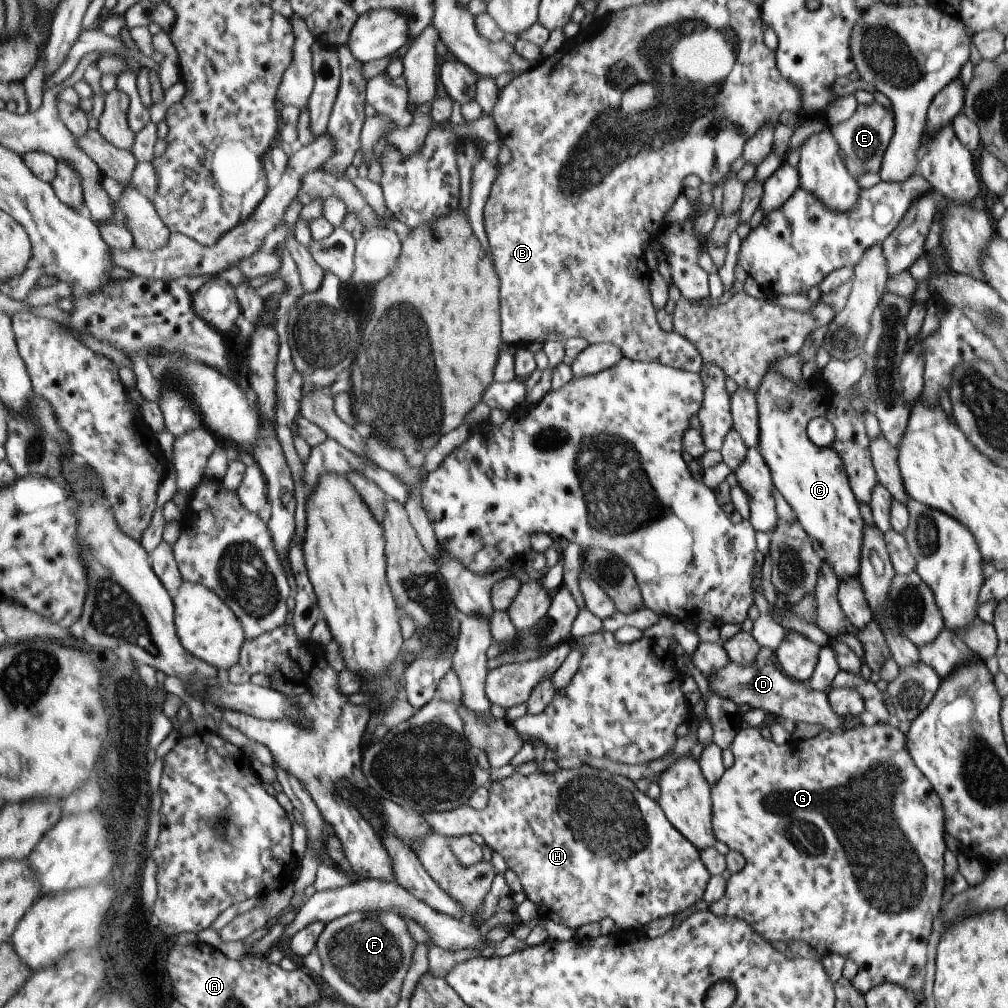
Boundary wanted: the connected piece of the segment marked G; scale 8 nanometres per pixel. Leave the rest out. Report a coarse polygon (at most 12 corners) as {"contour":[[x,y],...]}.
{"contour":[[887,722],[731,741],[704,909],[923,995],[941,801]]}

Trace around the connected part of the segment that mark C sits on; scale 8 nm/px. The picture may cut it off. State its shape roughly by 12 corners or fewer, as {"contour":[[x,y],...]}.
{"contour":[[768,362],[757,452],[838,582],[856,578],[859,502],[841,459],[807,438],[832,390]]}

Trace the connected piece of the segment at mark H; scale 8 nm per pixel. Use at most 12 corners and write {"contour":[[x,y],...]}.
{"contour":[[514,773],[479,834],[538,917],[617,930],[691,908],[710,874],[634,780]]}

